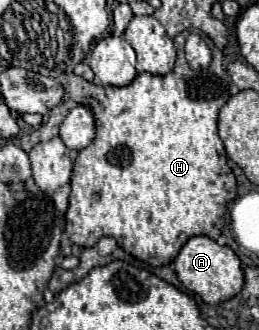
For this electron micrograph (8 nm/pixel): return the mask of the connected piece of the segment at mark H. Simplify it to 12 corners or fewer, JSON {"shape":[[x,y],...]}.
{"shape":[[70,75],[32,143],[84,103],[66,235],[152,267],[218,239],[236,179],[224,77]]}

